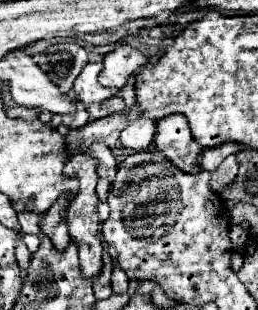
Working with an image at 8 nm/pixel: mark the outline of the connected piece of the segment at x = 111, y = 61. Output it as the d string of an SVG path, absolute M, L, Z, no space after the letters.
M119 44L113 52L105 54L103 70L99 74L99 84L107 88L123 88L131 74L137 72L147 62L147 58L129 44Z

